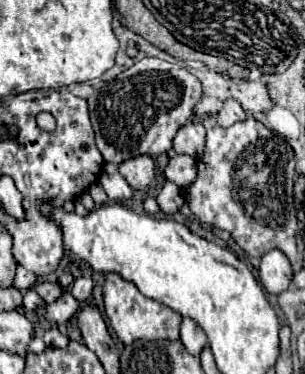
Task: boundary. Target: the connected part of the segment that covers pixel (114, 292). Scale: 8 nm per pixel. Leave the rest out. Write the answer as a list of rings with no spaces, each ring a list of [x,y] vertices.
[[[108,273],[106,275],[106,285],[104,285],[104,311],[110,319],[110,325],[116,333],[116,337],[124,343],[130,345],[138,339],[146,339],[146,341],[160,341],[160,339],[168,339],[168,341],[178,341],[180,339],[180,321],[182,315],[172,311],[170,307],[152,301],[148,297],[144,297],[136,285],[132,285],[130,281],[124,281],[118,273]]]

